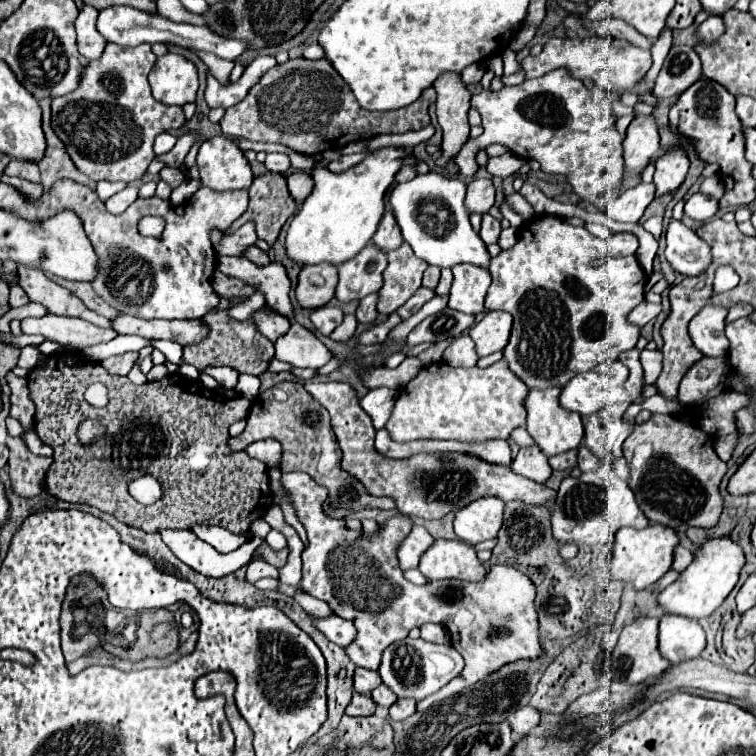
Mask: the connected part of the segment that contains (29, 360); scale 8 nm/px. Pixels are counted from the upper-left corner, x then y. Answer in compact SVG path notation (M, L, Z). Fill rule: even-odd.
M26 346L26 348L22 348L20 358L18 358L18 366L22 366L22 368L28 368L28 370L30 370L30 368L36 364L38 356L40 356L40 352L36 350L36 346Z

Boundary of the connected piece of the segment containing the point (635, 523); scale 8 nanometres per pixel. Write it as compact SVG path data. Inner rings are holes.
M594 470L588 474L582 474L580 478L564 478L554 502L552 512L552 530L554 538L560 544L572 542L572 544L612 544L616 532L622 526L632 528L646 528L648 520L638 508L632 490L624 480L614 476L606 470Z

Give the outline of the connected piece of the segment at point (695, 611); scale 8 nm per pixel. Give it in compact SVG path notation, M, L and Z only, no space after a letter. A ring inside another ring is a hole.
M728 536L712 538L712 540L704 542L694 552L692 564L680 574L680 578L660 592L660 598L658 598L660 606L668 614L680 614L680 616L688 616L692 620L710 616L736 586L738 574L740 574L744 562L746 562L746 558L744 558L742 548L736 542L732 542Z

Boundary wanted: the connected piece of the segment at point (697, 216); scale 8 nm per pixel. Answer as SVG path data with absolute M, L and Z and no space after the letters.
M700 192L694 194L692 198L688 198L688 202L684 206L684 214L694 218L694 220L700 220L700 222L710 220L716 212L718 212L718 200L704 196Z

